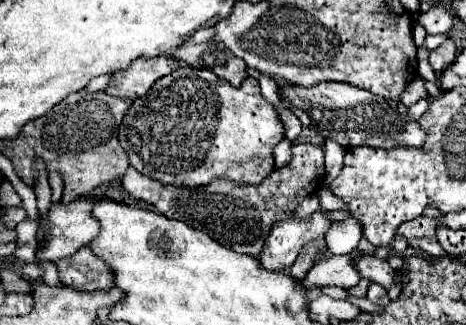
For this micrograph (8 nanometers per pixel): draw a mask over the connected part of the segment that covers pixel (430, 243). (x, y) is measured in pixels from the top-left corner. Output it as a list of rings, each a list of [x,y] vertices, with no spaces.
[[[408,238],[408,246],[424,250],[430,256],[438,256],[438,254],[446,254],[444,248],[436,242],[436,238]]]

